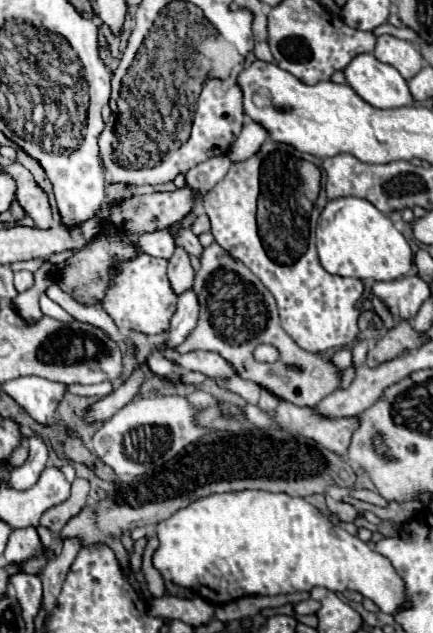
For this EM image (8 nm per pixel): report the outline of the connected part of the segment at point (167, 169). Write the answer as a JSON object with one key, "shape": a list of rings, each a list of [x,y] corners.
{"shape":[[[234,67],[232,75],[228,79],[210,79],[200,97],[198,97],[198,105],[194,111],[194,121],[192,121],[192,133],[188,137],[188,141],[178,147],[176,151],[172,151],[172,155],[162,155],[162,159],[158,163],[152,163],[152,157],[148,155],[148,159],[140,159],[140,167],[138,163],[132,163],[132,167],[120,167],[112,157],[110,151],[104,153],[106,157],[106,181],[116,183],[128,183],[134,187],[140,185],[158,185],[158,183],[168,183],[174,181],[174,177],[178,173],[188,173],[192,167],[196,167],[198,163],[214,157],[214,155],[224,155],[228,151],[228,147],[234,143],[236,135],[240,133],[242,125],[244,125],[244,107],[242,107],[242,89],[238,87],[238,73],[242,67]]]}

